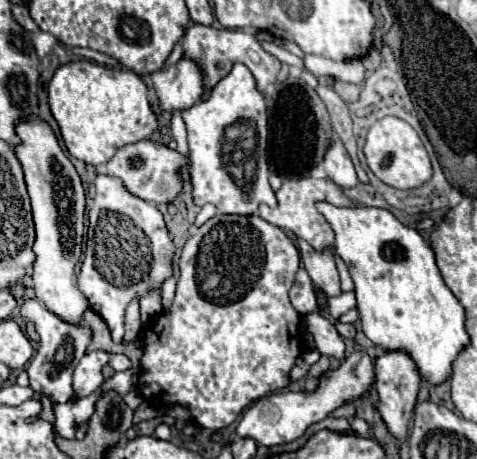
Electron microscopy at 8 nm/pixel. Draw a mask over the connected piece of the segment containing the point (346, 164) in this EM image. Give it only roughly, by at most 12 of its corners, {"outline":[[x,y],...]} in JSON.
{"outline":[[338,137],[326,157],[326,175],[340,187],[358,185],[352,159]]}

